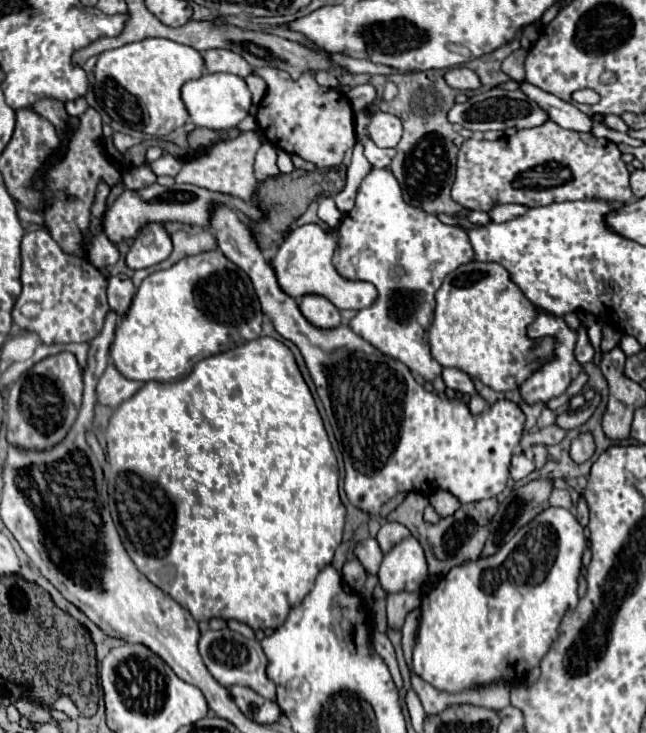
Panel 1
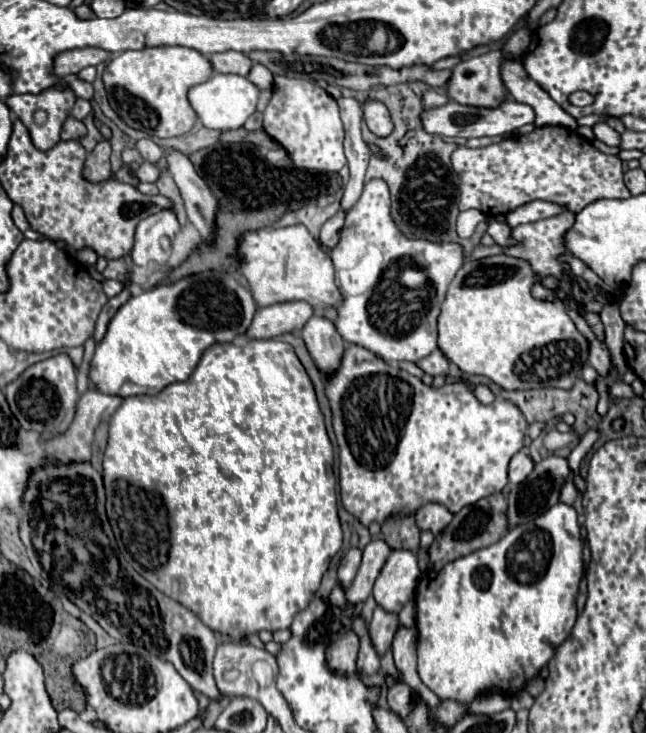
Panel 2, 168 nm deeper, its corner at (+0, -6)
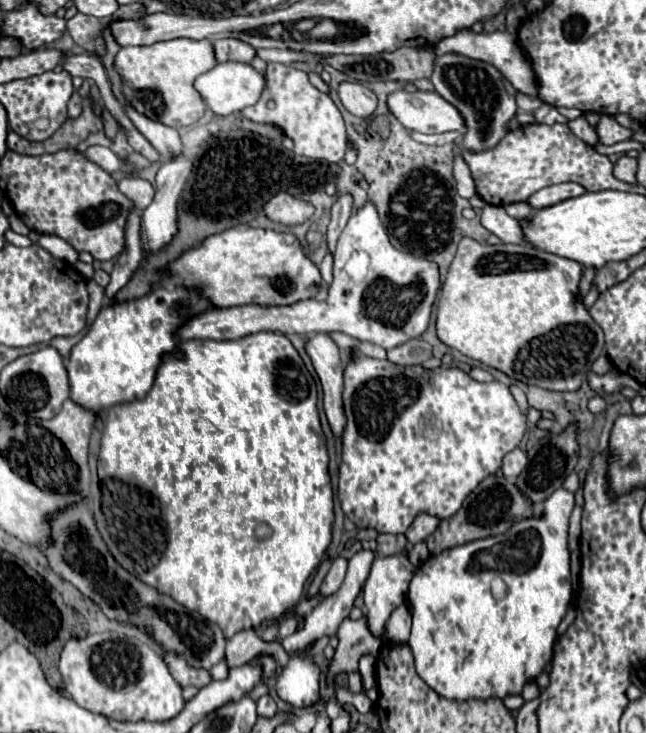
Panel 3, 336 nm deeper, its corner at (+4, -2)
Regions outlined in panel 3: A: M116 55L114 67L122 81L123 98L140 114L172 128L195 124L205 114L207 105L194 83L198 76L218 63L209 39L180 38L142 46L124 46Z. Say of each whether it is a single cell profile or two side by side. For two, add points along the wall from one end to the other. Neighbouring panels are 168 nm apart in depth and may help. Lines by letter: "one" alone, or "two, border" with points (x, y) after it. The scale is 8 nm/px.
A: one

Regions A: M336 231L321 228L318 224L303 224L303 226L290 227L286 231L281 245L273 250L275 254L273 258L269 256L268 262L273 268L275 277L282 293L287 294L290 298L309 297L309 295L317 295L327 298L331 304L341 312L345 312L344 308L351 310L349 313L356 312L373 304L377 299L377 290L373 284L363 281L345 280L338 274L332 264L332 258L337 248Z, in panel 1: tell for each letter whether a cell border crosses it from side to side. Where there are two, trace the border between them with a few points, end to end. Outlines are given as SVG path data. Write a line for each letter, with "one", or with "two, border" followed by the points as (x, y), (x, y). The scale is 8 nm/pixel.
A: one

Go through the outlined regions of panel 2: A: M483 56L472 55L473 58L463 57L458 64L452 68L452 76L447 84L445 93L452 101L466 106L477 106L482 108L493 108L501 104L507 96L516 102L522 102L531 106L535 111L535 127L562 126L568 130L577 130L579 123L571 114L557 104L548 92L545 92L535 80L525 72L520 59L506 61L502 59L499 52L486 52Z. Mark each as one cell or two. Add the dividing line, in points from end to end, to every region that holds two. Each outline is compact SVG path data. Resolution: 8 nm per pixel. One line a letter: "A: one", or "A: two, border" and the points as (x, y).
A: two, border (502, 59), (500, 62), (500, 75), (504, 91), (507, 95)

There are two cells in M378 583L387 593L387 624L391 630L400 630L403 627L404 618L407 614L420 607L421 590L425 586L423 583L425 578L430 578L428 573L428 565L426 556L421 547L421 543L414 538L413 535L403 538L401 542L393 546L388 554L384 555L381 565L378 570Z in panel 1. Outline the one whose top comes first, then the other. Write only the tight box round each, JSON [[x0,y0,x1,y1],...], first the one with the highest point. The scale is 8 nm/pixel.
[[378,535,430,594],[386,591,421,630]]

